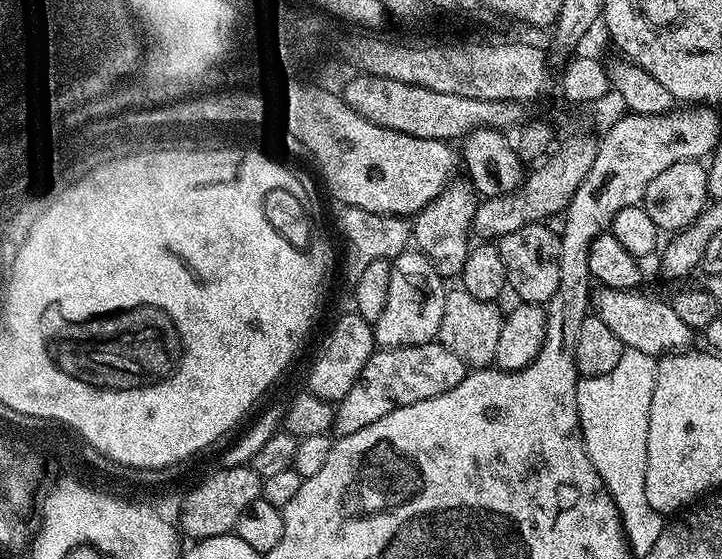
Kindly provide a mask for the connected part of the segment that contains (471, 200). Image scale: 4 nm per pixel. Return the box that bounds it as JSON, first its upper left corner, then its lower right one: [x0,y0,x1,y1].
[412,179,478,277]

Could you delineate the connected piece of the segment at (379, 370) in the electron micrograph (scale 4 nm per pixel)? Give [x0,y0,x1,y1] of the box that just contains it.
[335,342,466,437]

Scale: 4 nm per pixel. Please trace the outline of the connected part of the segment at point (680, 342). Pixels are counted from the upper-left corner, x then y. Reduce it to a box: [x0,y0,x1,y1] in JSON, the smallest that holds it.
[594,287,694,358]

